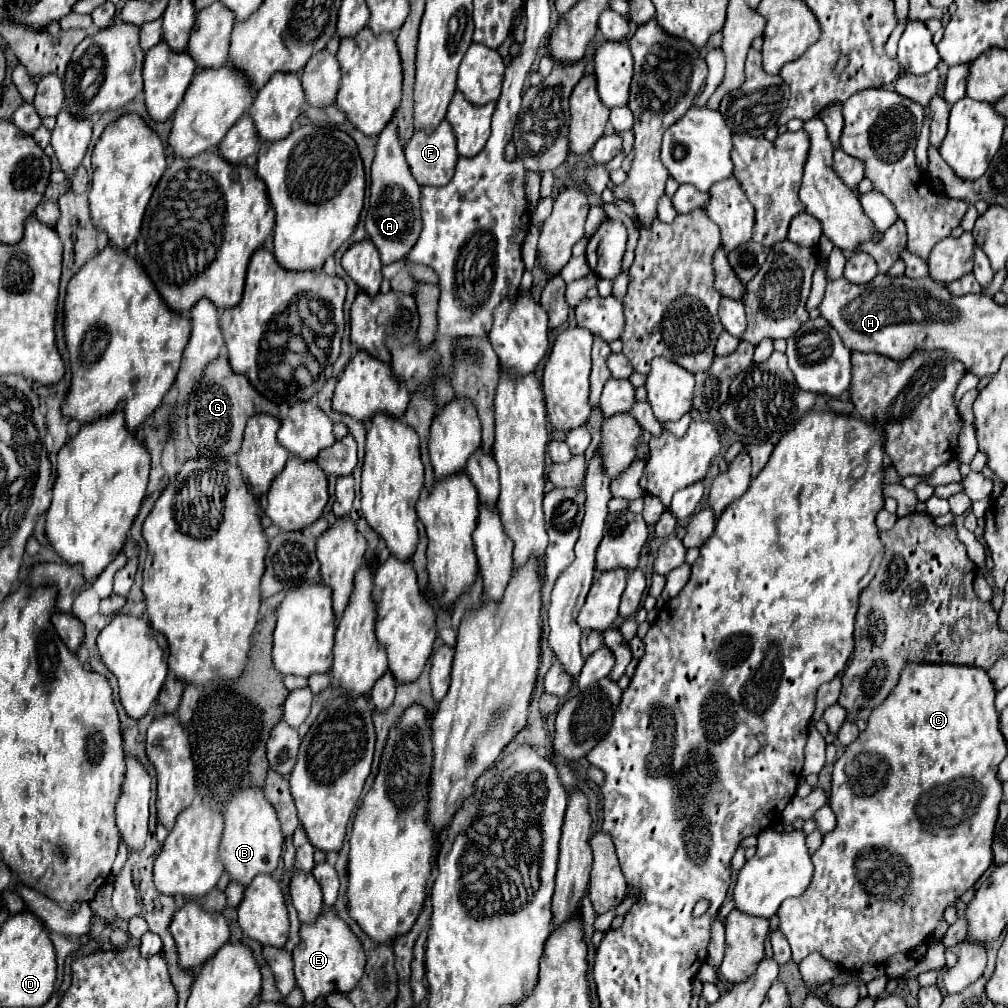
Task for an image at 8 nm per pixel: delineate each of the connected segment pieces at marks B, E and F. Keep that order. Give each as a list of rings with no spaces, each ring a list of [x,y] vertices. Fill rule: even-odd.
[[[245,788],[237,792],[227,804],[225,830],[219,846],[221,860],[231,880],[249,884],[257,874],[271,874],[283,852],[283,832],[277,820],[277,812],[269,800],[265,800],[263,788]]]
[[[323,908],[323,914],[317,916],[313,924],[301,924],[301,942],[293,950],[293,962],[297,986],[301,988],[305,1002],[313,1002],[317,996],[327,996],[329,992],[347,994],[363,976],[365,954],[349,924],[345,924],[333,908]]]
[[[441,120],[433,132],[417,130],[405,146],[405,158],[419,186],[445,186],[459,158],[451,124]]]

